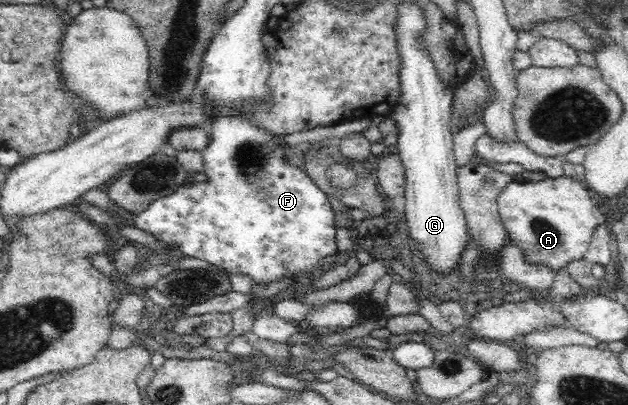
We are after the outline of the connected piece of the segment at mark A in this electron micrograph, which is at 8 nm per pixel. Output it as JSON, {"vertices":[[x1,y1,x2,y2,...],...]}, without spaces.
{"vertices":[[545,179,542,182,524,182,510,181,504,190,499,194,497,202,499,217,504,225,507,236,523,251,523,258,527,264,545,264,552,266,552,270,560,270,562,266,568,266,574,260,580,260,584,257,590,238,598,224,604,222,604,210,596,208,592,204,592,197,586,194,587,190,578,188,578,184,570,190,552,190,552,179]]}

